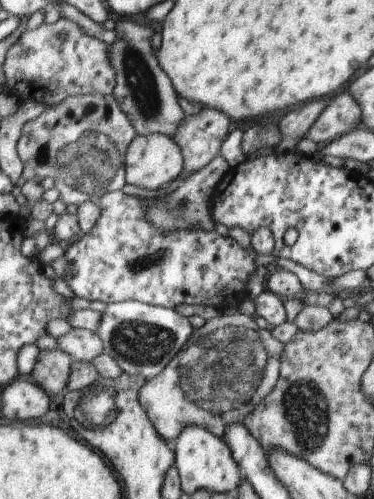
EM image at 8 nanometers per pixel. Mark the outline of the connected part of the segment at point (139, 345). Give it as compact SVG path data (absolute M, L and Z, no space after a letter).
M138 301L108 303L100 316L96 334L104 344L104 354L114 358L123 373L143 376L146 380L158 376L168 363L184 348L193 333L188 317L175 309L144 304Z

